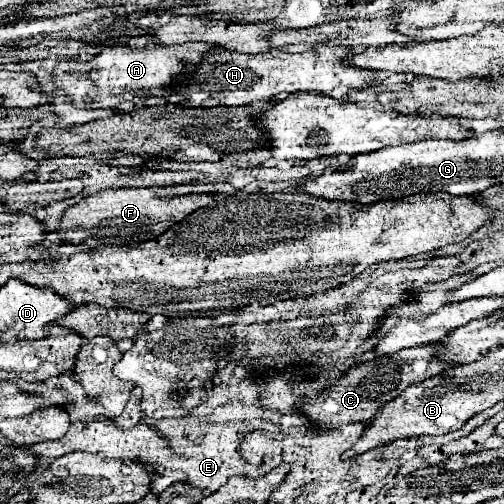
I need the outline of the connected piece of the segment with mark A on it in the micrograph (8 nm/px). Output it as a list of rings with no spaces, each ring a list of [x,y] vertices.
[[[182,43],[166,47],[106,47],[102,53],[94,55],[92,61],[58,61],[52,73],[52,83],[58,91],[64,91],[74,107],[80,109],[106,109],[116,107],[122,101],[132,101],[136,105],[144,103],[148,97],[168,95],[170,83],[176,75],[194,69],[200,57],[214,45],[208,43]]]

